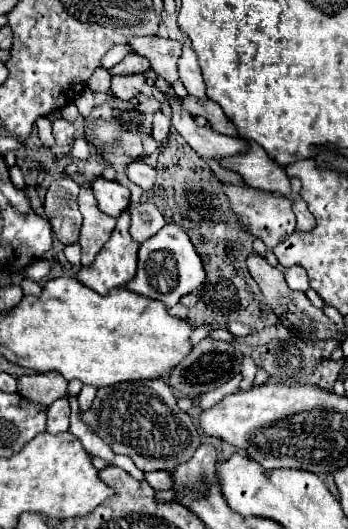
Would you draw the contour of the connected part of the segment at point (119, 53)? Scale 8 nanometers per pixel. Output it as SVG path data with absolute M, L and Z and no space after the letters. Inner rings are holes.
M127 44L116 45L103 56L101 66L110 69L131 52L131 47Z

